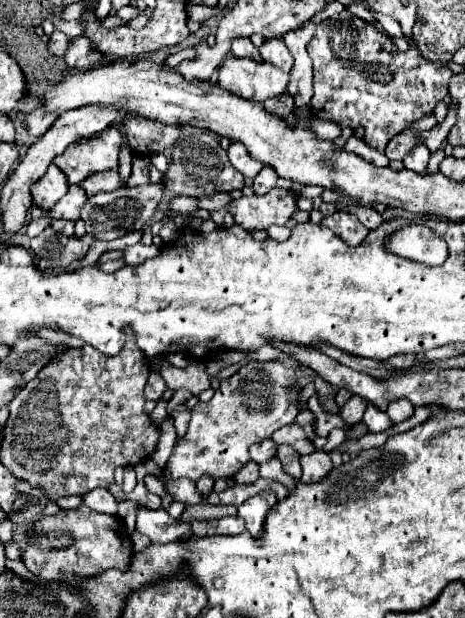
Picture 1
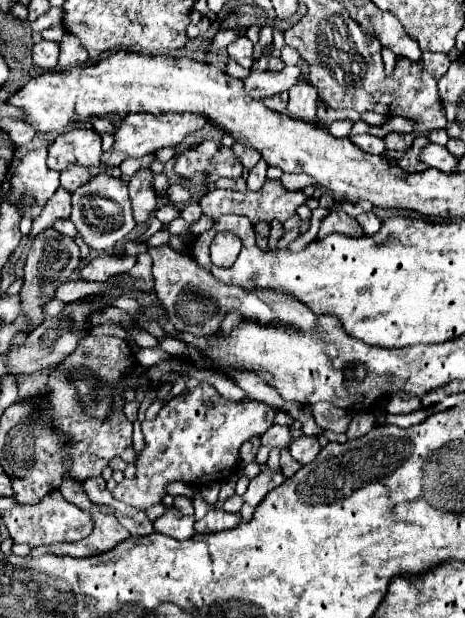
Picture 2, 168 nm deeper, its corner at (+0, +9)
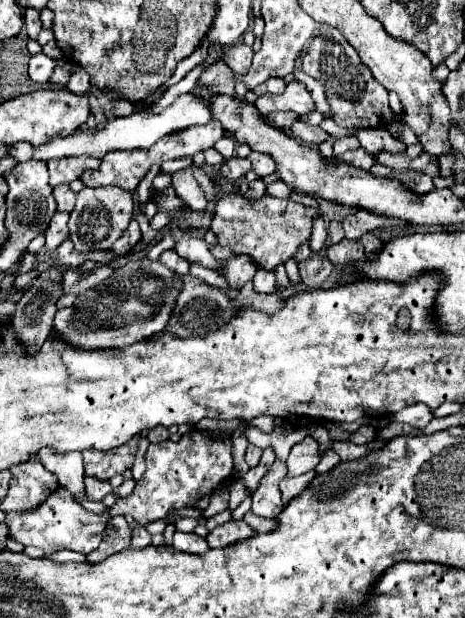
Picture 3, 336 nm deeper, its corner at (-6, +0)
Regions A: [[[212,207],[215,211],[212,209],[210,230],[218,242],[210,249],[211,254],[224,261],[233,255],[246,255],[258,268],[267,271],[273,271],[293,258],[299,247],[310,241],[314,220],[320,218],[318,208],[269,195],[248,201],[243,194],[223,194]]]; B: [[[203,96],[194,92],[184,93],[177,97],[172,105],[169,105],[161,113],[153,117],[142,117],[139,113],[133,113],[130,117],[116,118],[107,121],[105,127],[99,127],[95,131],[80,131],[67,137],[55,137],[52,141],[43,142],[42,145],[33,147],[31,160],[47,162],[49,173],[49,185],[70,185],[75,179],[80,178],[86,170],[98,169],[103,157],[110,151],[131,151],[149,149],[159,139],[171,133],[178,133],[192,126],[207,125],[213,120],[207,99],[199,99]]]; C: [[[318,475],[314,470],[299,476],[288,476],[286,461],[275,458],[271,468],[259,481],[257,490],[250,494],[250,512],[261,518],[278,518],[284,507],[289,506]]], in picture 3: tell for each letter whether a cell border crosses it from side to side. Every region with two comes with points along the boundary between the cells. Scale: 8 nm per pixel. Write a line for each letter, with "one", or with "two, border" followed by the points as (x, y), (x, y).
A: one
B: two, border (100, 160), (91, 156), (77, 156), (52, 159), (47, 162)
C: two, border (287, 476), (278, 485), (281, 501), (284, 506)

